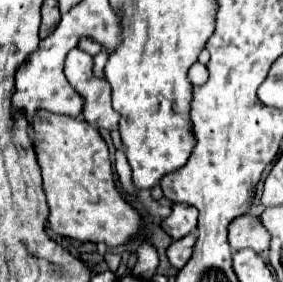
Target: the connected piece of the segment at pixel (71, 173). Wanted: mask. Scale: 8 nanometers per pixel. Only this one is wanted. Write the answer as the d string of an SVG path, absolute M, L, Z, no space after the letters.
M43 110L31 118L31 128L49 204L47 222L53 232L75 240L103 242L111 248L141 234L143 218L115 188L109 150L99 130L87 126L81 118L57 116Z

